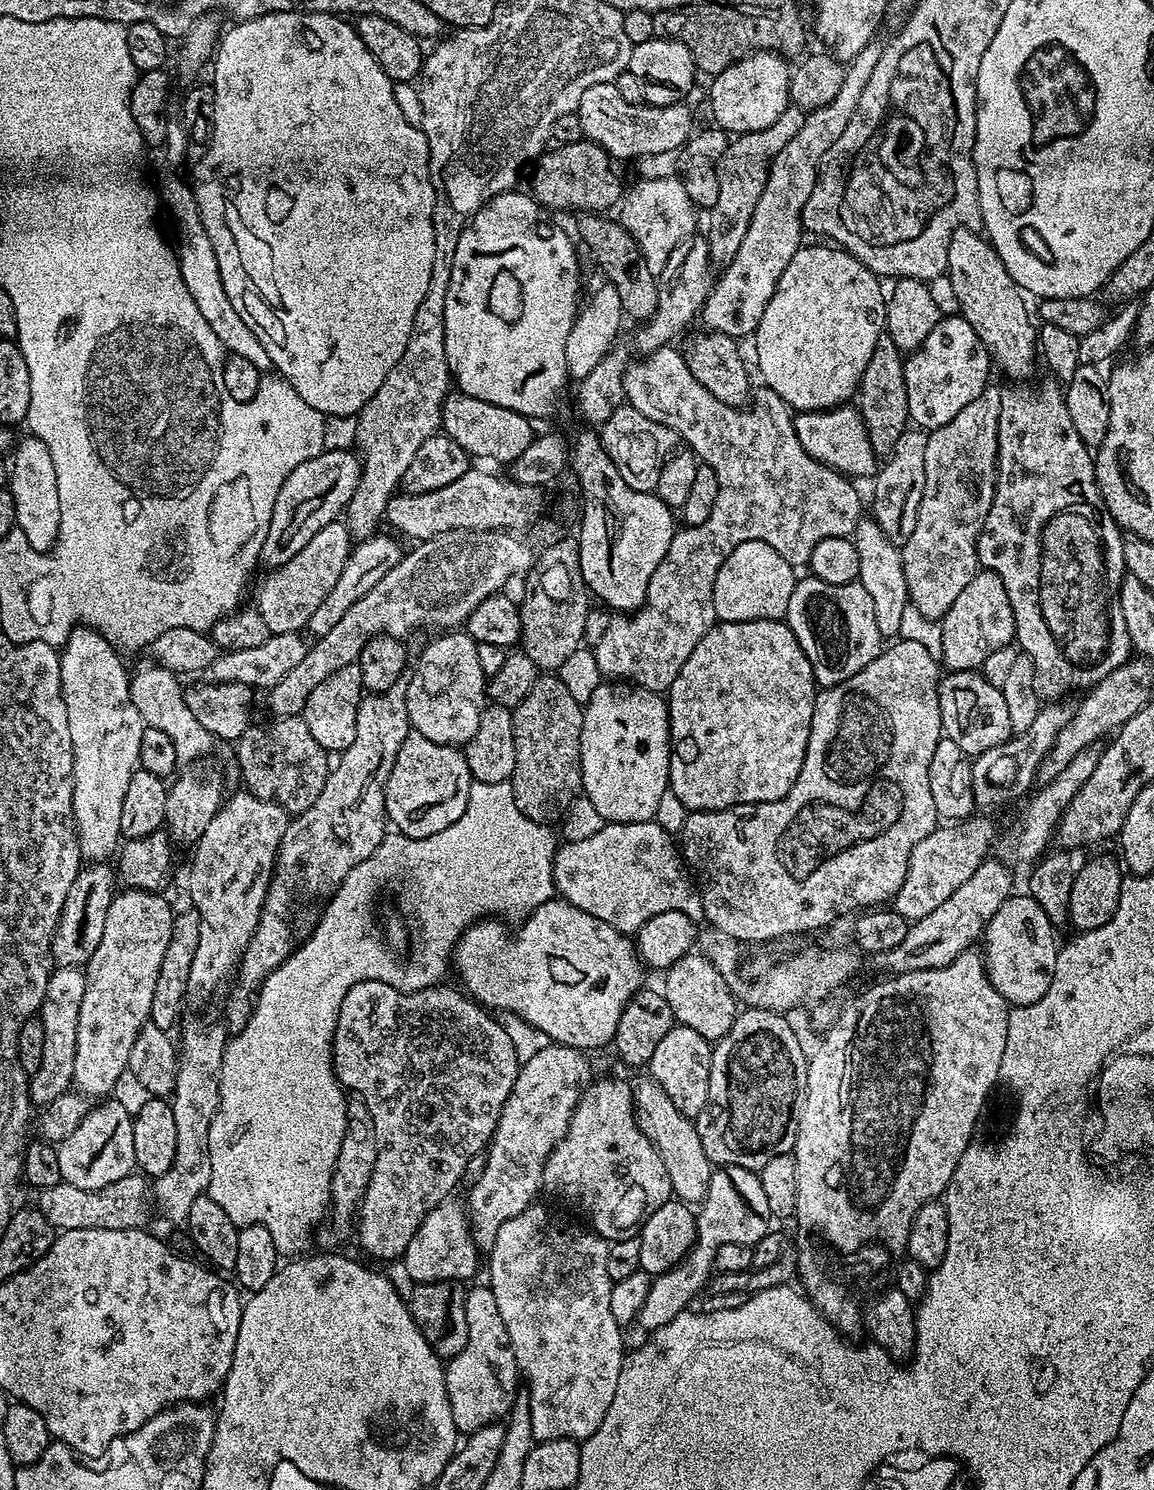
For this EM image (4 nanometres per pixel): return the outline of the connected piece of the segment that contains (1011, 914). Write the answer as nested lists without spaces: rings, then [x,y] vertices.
[[[1029,894],[1009,896],[1006,902],[1002,902],[1002,906],[998,906],[998,914],[994,914],[994,918],[990,918],[984,927],[984,969],[988,972],[994,990],[998,990],[998,994],[1002,994],[1009,1005],[1033,1004],[1042,998],[1042,994],[1046,994],[1046,990],[1050,990],[1058,951],[1052,929],[1054,923],[1051,918]]]

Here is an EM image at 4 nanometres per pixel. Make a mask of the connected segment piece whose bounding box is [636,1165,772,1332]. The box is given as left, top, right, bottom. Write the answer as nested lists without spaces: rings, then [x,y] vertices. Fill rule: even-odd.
[[[728,1165],[715,1169],[707,1194],[697,1211],[696,1241],[683,1262],[653,1279],[650,1293],[637,1316],[637,1325],[640,1324],[646,1332],[659,1331],[685,1311],[691,1305],[689,1303],[697,1299],[696,1294],[707,1287],[718,1248],[724,1245],[753,1247],[769,1233],[771,1218],[761,1180],[753,1169]]]

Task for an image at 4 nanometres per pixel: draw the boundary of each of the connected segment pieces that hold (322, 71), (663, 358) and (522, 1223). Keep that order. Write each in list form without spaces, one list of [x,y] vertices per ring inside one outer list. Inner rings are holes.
[[[275,12],[265,16],[256,16],[252,20],[242,20],[231,25],[233,28],[223,33],[218,41],[218,47],[214,53],[214,65],[216,64],[216,105],[210,108],[210,139],[205,147],[204,155],[195,161],[196,173],[190,179],[190,187],[196,196],[196,205],[202,218],[202,226],[214,246],[214,254],[218,258],[218,270],[222,274],[222,286],[226,286],[226,298],[230,298],[230,303],[234,305],[234,310],[238,310],[238,318],[254,330],[254,338],[262,342],[262,350],[270,354],[272,368],[290,387],[298,392],[302,402],[314,406],[327,416],[356,416],[378,394],[378,386],[386,382],[386,374],[394,370],[394,362],[402,358],[402,350],[406,350],[406,342],[410,342],[410,330],[414,330],[414,314],[418,314],[418,306],[422,302],[422,297],[426,295],[426,289],[430,286],[430,270],[434,267],[434,233],[432,232],[432,211],[436,205],[436,195],[432,189],[432,183],[428,180],[428,139],[424,136],[424,129],[412,124],[404,117],[404,112],[400,109],[400,104],[396,101],[394,81],[374,62],[370,50],[362,46],[362,38],[358,38],[355,27],[347,19],[339,15],[332,15],[326,12]]]
[[[665,346],[656,352],[647,353],[643,358],[640,358],[637,364],[636,361],[629,363],[627,370],[624,372],[624,399],[628,406],[638,410],[646,418],[659,420],[666,426],[672,427],[679,439],[684,444],[685,442],[688,443],[685,445],[695,452],[703,463],[714,469],[718,474],[718,482],[720,483],[718,486],[718,502],[714,502],[714,510],[710,514],[710,518],[706,518],[706,522],[681,527],[674,534],[674,538],[670,542],[670,550],[666,550],[666,558],[662,558],[658,570],[654,570],[654,578],[650,578],[650,586],[646,590],[644,605],[631,614],[613,615],[614,618],[605,626],[604,633],[600,636],[600,641],[594,644],[596,661],[598,662],[598,670],[601,677],[619,678],[621,681],[640,684],[652,692],[661,694],[667,693],[668,687],[674,682],[674,678],[678,678],[678,670],[682,670],[682,665],[686,662],[686,658],[690,658],[690,654],[694,654],[694,646],[698,646],[698,642],[702,642],[702,638],[710,631],[712,625],[717,623],[716,611],[714,610],[714,578],[718,578],[718,570],[722,566],[722,562],[726,562],[726,558],[734,549],[742,546],[742,542],[761,540],[770,546],[774,546],[774,550],[778,550],[778,554],[782,554],[782,558],[786,558],[786,562],[790,562],[793,568],[800,570],[807,565],[814,546],[818,546],[818,542],[822,542],[822,538],[851,537],[862,518],[860,492],[852,485],[855,483],[843,473],[829,468],[821,461],[815,460],[803,449],[802,443],[798,440],[798,434],[795,433],[793,409],[789,408],[785,400],[778,398],[778,394],[774,394],[774,390],[770,390],[766,386],[760,386],[757,392],[755,389],[746,410],[726,406],[726,402],[720,402],[718,398],[714,398],[714,394],[710,394],[710,390],[706,390],[706,386],[702,386],[702,382],[698,382],[698,378],[694,378],[694,374],[690,374],[690,366],[684,361],[683,355],[677,349],[675,352],[674,349],[675,347]]]
[[[536,1202],[510,1218],[510,1222],[502,1222],[490,1250],[492,1257],[486,1260],[488,1276],[492,1279],[490,1287],[498,1302],[498,1314],[506,1322],[506,1334],[510,1334],[516,1367],[519,1375],[528,1379],[526,1395],[537,1442],[558,1438],[588,1440],[602,1426],[602,1418],[606,1418],[606,1410],[614,1402],[618,1374],[622,1374],[624,1365],[622,1325],[610,1314],[610,1290],[614,1282],[606,1274],[609,1241],[584,1228],[559,1220],[550,1209]]]

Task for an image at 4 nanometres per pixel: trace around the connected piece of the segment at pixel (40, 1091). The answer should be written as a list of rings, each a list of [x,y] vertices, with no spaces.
[[[56,966],[46,982],[46,994],[38,1019],[42,1022],[42,1031],[46,1034],[46,1046],[42,1046],[42,1066],[31,1073],[28,1081],[28,1099],[33,1105],[43,1106],[54,1102],[58,1094],[73,1087],[74,1046],[78,1040],[78,1009],[82,1007],[82,994],[86,994],[85,969],[80,966]]]

